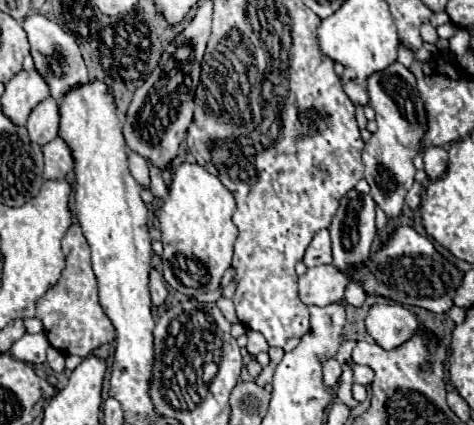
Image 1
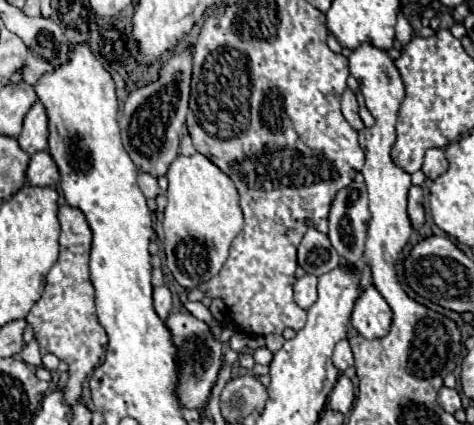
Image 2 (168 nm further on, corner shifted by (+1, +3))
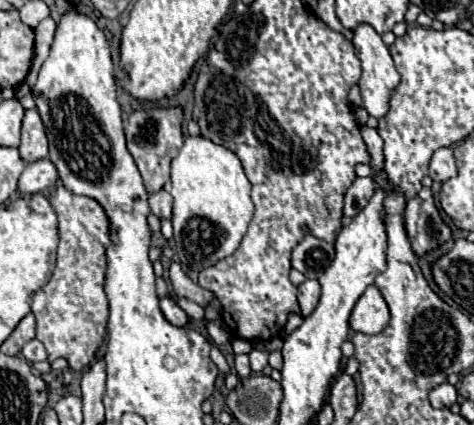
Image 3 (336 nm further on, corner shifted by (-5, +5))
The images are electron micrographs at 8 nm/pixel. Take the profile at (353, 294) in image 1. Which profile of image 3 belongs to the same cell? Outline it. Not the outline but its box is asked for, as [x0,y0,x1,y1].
[344,177,374,217]

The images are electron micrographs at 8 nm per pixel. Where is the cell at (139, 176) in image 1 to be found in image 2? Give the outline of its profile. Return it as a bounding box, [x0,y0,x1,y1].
[138,173,164,199]

